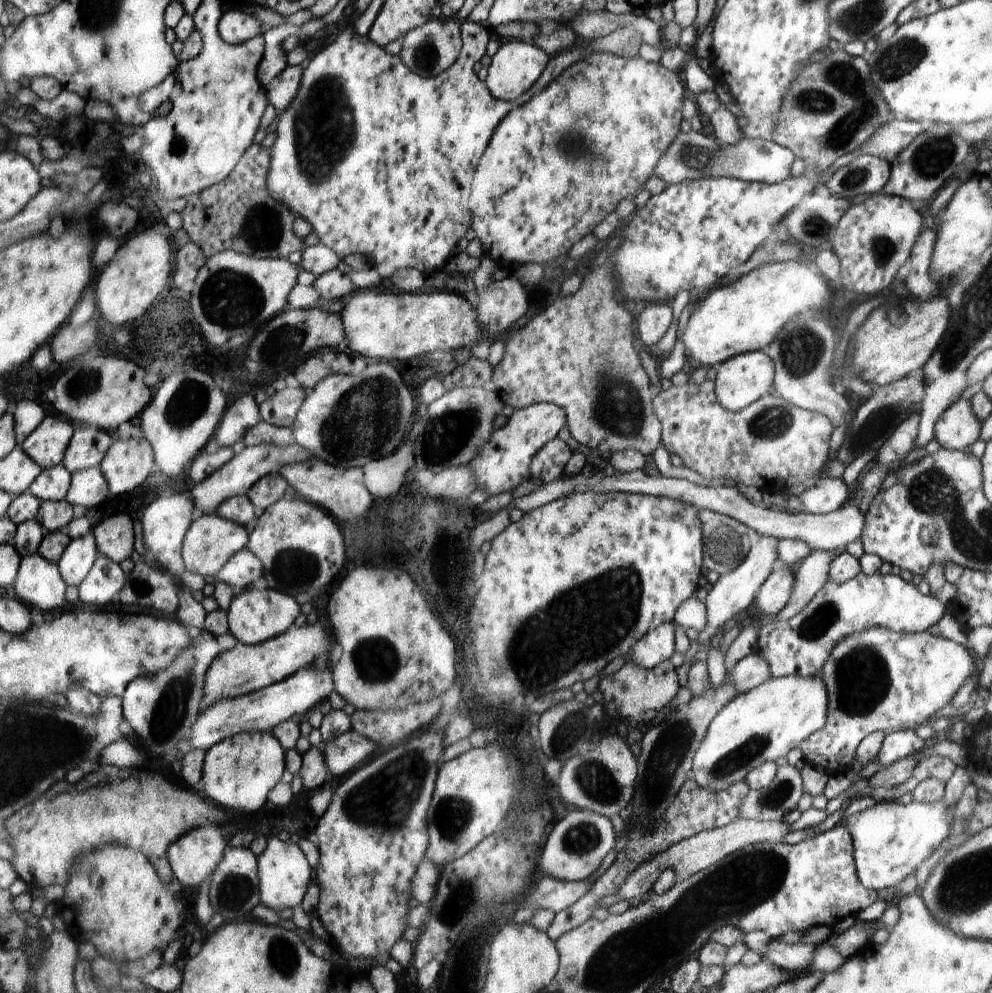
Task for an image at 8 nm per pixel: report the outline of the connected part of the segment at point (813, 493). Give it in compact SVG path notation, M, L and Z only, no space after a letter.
M820 477L819 482L799 495L802 512L811 515L827 515L848 504L848 486L843 478Z

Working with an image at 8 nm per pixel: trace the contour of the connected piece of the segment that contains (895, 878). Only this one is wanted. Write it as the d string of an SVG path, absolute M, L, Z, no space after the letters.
M894 800L878 802L872 808L848 817L840 825L846 825L854 837L855 867L859 880L866 888L879 891L896 886L914 873L925 858L952 836L953 810L945 805L944 800L931 805L914 800L903 805Z

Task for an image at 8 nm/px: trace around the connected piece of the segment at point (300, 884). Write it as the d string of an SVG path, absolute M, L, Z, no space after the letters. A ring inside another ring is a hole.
M275 835L267 839L267 847L260 853L259 875L261 904L275 911L298 906L312 880L312 870L296 843L282 841Z

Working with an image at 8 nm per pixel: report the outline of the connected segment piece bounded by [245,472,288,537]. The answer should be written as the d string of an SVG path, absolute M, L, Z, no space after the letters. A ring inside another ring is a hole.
M276 472L275 474L264 475L263 478L247 492L246 496L255 506L254 513L256 514L254 522L245 526L245 531L249 537L264 510L283 498L284 492L286 492L286 486L288 486L287 480L279 472Z

